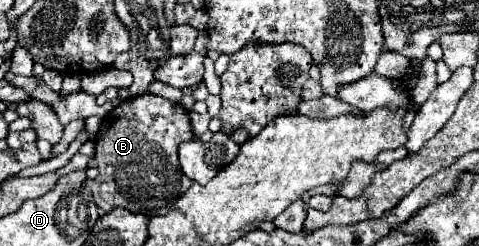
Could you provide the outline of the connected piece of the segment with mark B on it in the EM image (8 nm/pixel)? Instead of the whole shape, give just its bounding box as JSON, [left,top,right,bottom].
[84,93,194,217]

